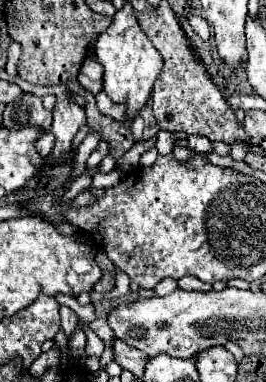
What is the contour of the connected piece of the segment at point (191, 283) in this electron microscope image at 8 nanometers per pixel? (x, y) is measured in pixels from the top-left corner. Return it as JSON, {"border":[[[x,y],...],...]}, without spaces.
{"border":[[[182,277],[180,281],[178,281],[178,287],[180,289],[184,289],[184,291],[212,291],[212,285],[210,283],[204,283],[204,281],[200,281],[200,279],[196,279],[196,277]]]}

